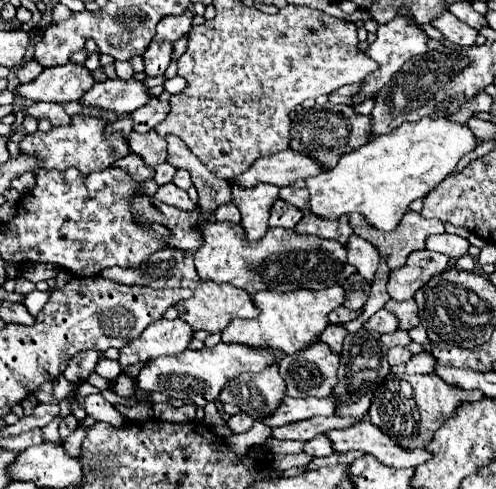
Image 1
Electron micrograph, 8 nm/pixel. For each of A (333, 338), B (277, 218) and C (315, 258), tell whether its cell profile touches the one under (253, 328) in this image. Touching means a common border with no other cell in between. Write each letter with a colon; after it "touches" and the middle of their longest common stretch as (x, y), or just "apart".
A: touches (323, 331)
B: apart
C: touches (297, 289)

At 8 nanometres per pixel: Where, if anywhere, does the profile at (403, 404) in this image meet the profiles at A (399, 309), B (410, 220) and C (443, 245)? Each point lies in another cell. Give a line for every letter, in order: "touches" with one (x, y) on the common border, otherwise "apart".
A: apart
B: apart
C: apart

